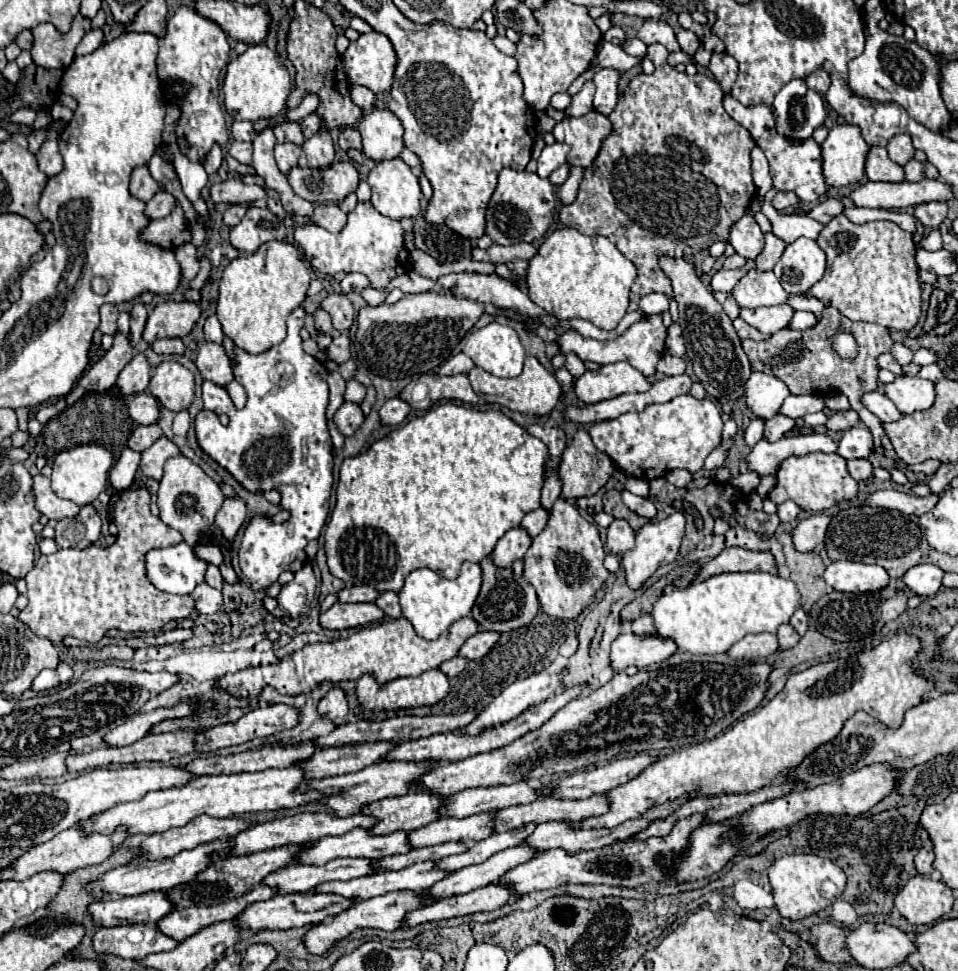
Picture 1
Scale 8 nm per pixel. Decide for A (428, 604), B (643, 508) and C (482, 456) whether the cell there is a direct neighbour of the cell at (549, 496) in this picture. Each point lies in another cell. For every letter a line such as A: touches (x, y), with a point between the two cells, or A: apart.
A: apart
B: apart
C: touches (544, 482)

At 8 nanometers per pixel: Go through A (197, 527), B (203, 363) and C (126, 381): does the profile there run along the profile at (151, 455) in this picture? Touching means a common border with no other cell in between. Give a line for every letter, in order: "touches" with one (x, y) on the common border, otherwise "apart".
A: touches (164, 464)
B: apart
C: apart

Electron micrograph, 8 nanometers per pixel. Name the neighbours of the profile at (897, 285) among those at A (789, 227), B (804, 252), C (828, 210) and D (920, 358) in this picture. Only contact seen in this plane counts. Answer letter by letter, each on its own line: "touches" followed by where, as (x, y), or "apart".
A: touches (819, 232)
B: touches (825, 266)
C: touches (833, 217)
D: apart

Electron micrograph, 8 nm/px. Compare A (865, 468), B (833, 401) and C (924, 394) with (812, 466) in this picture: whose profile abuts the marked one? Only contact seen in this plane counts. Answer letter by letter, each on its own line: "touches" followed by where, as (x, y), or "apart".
A: touches (850, 472)
B: apart
C: apart

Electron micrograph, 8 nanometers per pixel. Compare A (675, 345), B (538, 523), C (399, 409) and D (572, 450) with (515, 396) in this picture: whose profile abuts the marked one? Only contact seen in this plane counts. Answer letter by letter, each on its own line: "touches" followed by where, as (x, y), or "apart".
A: apart
B: apart
C: apart
D: apart

